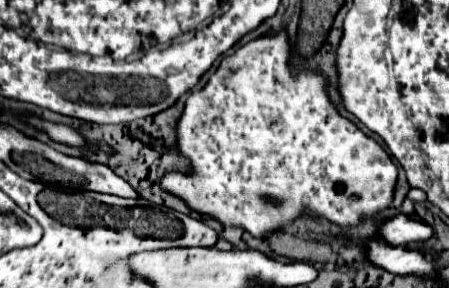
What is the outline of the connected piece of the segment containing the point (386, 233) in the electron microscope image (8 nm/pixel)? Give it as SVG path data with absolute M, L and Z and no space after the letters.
M397 214L397 216L387 218L383 224L377 226L377 232L385 242L393 246L423 242L433 236L431 226L427 226L425 222L417 218L409 218L407 214Z

